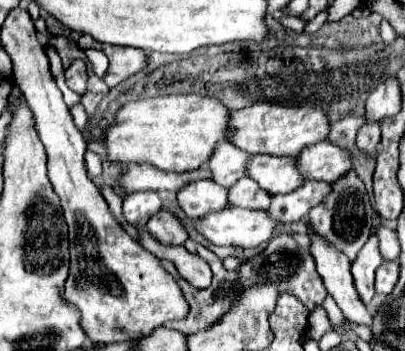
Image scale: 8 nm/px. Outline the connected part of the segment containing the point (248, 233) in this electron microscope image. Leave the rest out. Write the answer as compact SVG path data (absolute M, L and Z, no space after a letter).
M225 207L211 211L195 223L197 233L215 245L257 247L273 237L277 225L265 211L245 211L239 207Z

